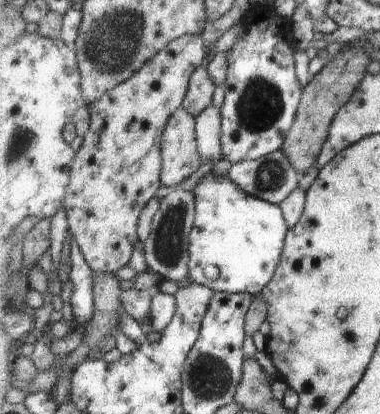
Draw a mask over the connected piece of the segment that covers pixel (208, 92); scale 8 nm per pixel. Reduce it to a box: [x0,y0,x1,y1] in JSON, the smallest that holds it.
[183,64,217,117]

